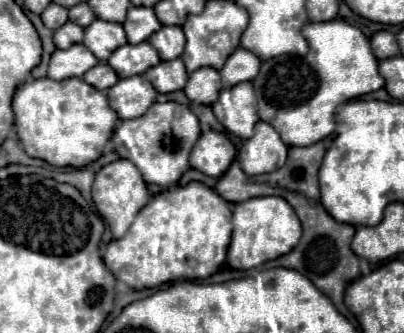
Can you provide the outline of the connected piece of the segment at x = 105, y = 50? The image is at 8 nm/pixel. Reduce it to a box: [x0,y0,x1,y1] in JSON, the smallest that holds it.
[84,18,126,62]

